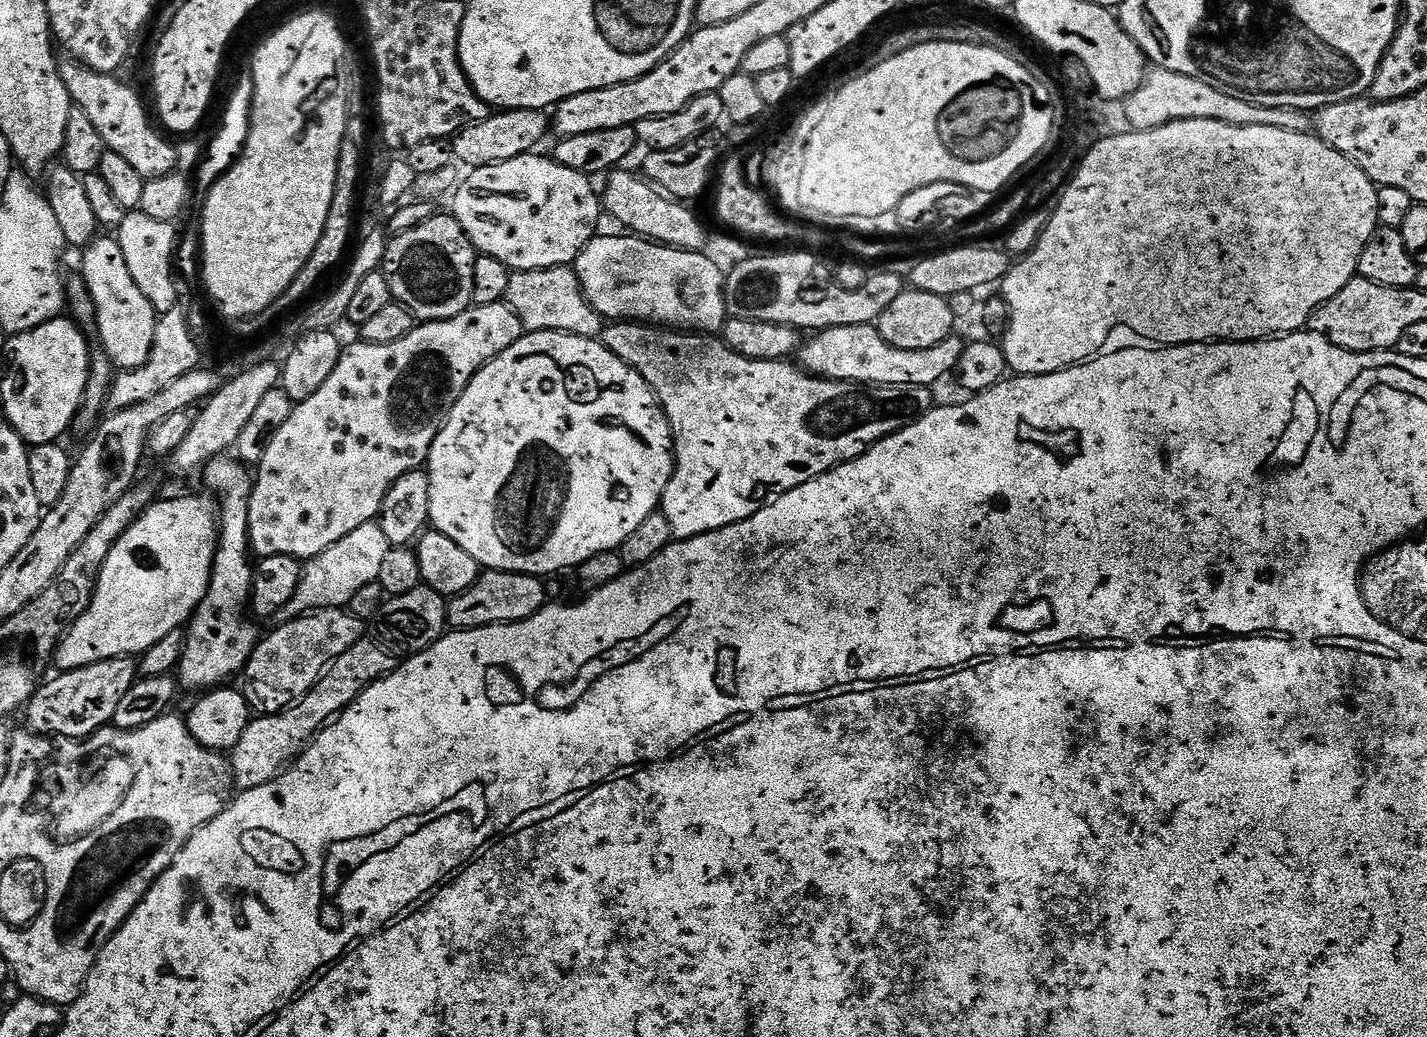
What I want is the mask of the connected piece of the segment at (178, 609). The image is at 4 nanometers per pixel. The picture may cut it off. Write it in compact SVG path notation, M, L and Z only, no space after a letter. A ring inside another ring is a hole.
M211 495L157 499L114 542L96 577L90 606L65 631L54 653L61 669L119 656L139 657L166 634L183 629L202 602L220 539L218 504Z

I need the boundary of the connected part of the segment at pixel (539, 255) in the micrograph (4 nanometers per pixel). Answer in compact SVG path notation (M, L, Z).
M540 154L519 156L518 158L510 158L506 162L487 164L481 168L471 169L471 171L457 183L455 192L451 193L450 196L450 201L452 200L452 208L450 208L451 215L455 216L458 223L462 226L466 238L470 238L470 242L476 247L477 253L481 256L498 258L498 262L505 264L512 272L533 272L534 270L542 270L543 268L575 265L577 258L580 256L580 251L592 241L593 236L597 235L599 228L596 227L600 224L600 216L602 217L602 200L598 195L598 188L592 185L595 183L593 183L589 177L578 170L570 170L570 166L562 166L554 158L548 157L547 160L544 156L536 155Z

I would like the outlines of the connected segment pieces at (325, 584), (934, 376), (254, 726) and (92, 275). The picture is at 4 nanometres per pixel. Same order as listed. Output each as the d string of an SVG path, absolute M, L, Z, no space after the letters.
M379 523L358 526L358 530L346 534L342 542L334 542L334 546L304 564L304 576L300 579L298 590L294 598L290 598L290 602L286 602L286 606L276 612L275 623L285 624L318 608L347 609L354 594L358 594L362 586L370 586L379 581L389 551L388 539L386 534L382 534Z
M871 324L838 326L815 333L813 340L805 339L798 352L798 364L813 376L824 380L841 380L852 384L887 386L889 388L932 388L939 380L953 375L965 346L956 334L947 336L930 350L898 350L882 338Z
M365 638L350 646L350 650L346 650L346 654L342 654L332 663L332 667L300 699L299 704L289 708L287 712L279 712L273 716L257 715L248 724L246 734L238 738L238 746L230 752L234 784L240 792L266 786L266 782L280 775L296 757L304 753L318 733L360 697L365 688L398 667L398 660L395 660L397 657L390 654L385 645L371 639Z
M104 234L83 249L84 273L82 279L96 307L95 331L100 332L102 351L117 369L140 368L150 358L154 346L154 330L158 314L150 306L146 294L138 290L126 262L122 258L122 246L111 235Z

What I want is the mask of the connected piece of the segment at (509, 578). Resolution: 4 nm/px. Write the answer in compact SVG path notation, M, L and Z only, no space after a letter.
M485 571L476 584L470 586L448 604L448 623L453 629L463 630L485 628L488 624L511 624L518 620L529 620L534 613L545 607L544 584L545 581L538 576L523 576L517 572Z

